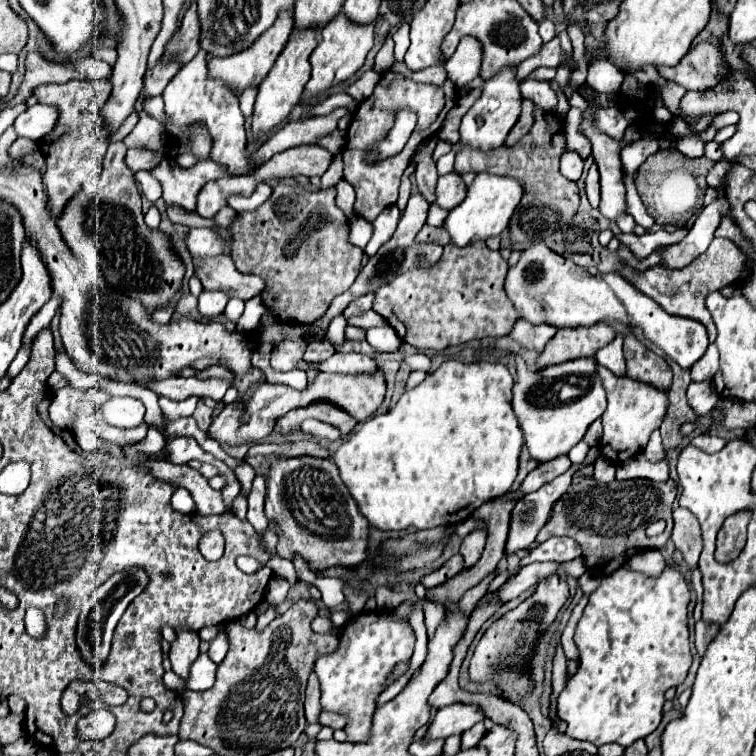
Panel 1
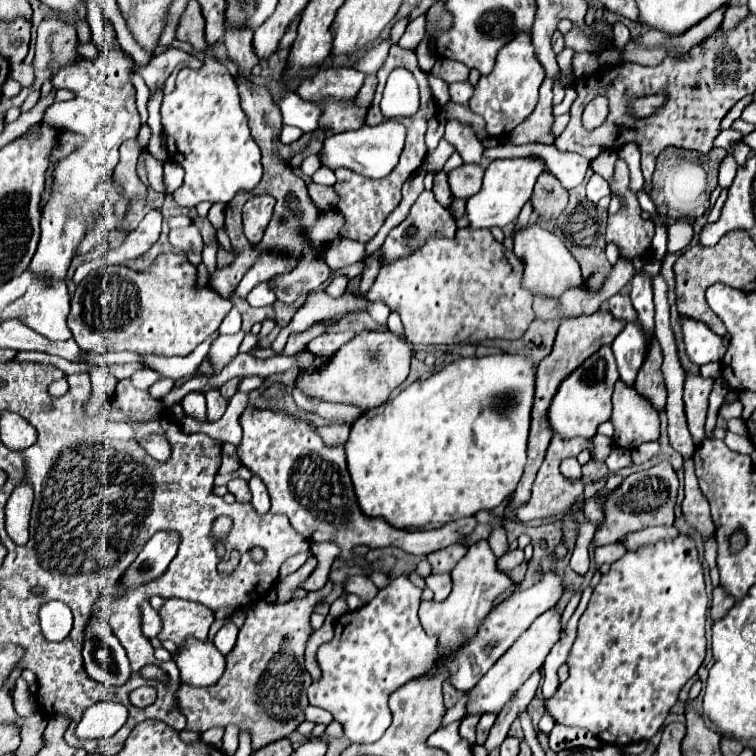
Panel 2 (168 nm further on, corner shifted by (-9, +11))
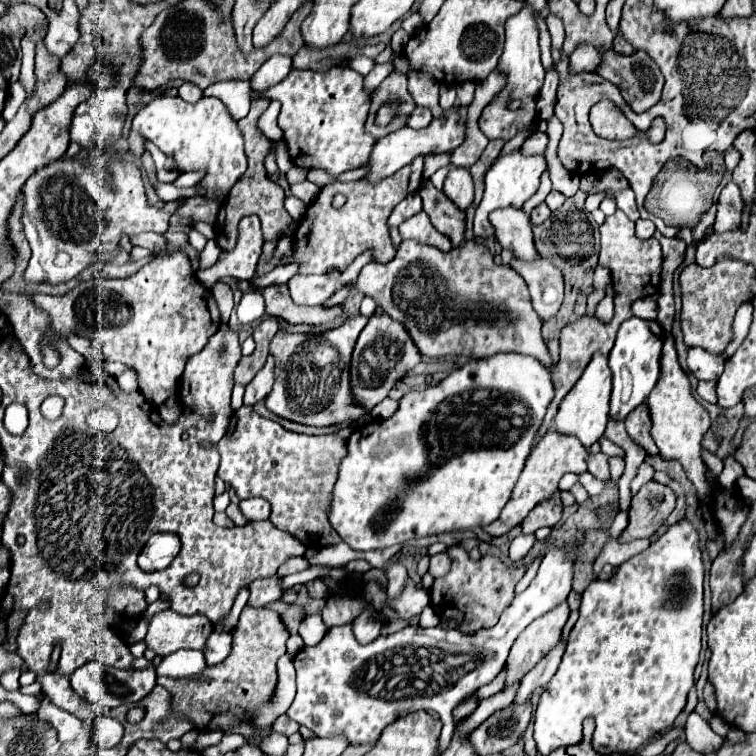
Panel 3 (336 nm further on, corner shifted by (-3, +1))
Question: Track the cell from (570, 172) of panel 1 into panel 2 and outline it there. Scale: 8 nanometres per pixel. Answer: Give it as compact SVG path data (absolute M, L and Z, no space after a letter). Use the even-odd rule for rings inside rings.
M535 143L535 145L497 145L491 147L489 153L493 153L493 161L495 159L503 159L503 157L523 157L523 155L539 155L543 157L547 171L551 175L557 177L557 181L569 191L573 187L577 187L583 177L585 171L589 169L589 161L581 155L571 155L571 153L561 153L555 145L543 145L543 143Z

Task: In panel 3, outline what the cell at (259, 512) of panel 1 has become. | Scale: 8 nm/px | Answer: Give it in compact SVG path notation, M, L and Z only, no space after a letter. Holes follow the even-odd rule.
M257 497L241 501L239 509L243 511L247 521L265 521L265 519L269 519L269 513L271 513L269 503L265 499L257 499Z

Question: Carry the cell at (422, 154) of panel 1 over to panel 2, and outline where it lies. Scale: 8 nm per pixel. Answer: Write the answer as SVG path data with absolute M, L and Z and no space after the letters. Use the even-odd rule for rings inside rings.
M437 173L437 175L435 175L433 193L435 193L435 199L437 199L443 207L449 207L449 205L453 203L453 193L451 193L449 183L447 183L447 173Z

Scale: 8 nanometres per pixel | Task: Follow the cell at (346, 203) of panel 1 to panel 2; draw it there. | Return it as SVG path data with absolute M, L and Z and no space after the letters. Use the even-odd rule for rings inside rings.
M309 183L307 185L309 189L309 197L313 201L313 205L323 213L333 213L335 211L335 205L337 205L337 193L333 187L325 187L325 185L317 185L317 183Z

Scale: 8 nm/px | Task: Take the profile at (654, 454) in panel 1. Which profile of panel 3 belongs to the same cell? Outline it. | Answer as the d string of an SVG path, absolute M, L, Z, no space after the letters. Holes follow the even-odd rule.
M581 473L581 475L579 475L579 481L581 481L581 485L587 489L587 493L589 493L591 497L603 493L605 489L609 489L609 487L613 487L613 485L617 483L617 481L613 481L613 479L607 479L607 481L595 479L591 473Z

